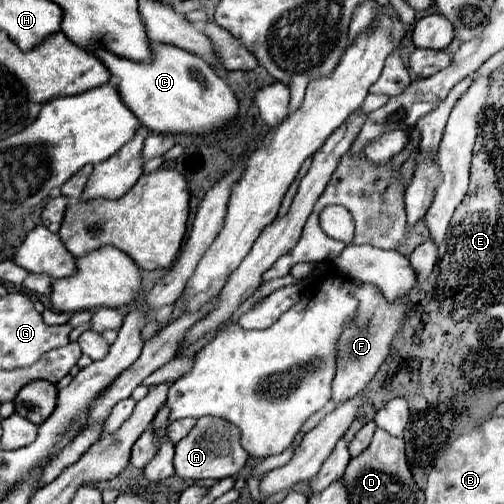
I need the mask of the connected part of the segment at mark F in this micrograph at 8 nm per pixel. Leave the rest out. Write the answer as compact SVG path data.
M372 284L356 286L352 290L352 294L360 302L360 306L358 306L358 316L354 318L354 322L350 322L350 326L340 336L338 374L336 374L334 386L332 386L332 400L336 404L344 404L346 400L354 398L374 378L376 370L380 368L380 364L388 356L388 350L390 350L390 344L392 344L394 336L404 326L406 310L408 310L406 304L404 304L404 298L394 302L394 304L384 302L386 298L378 290L378 286L372 286Z

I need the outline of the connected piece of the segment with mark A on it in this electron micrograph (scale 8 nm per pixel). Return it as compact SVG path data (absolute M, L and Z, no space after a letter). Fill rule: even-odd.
M204 416L192 428L192 432L176 444L174 454L174 474L180 478L200 480L200 478L214 478L222 480L228 476L236 476L248 460L246 450L240 446L240 430L226 420Z

